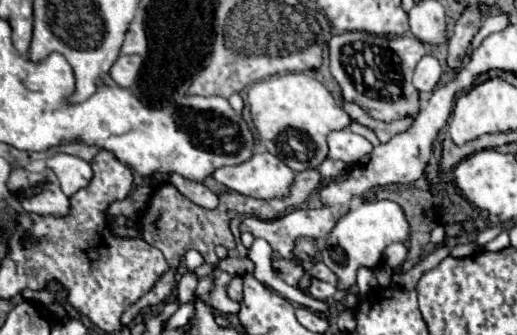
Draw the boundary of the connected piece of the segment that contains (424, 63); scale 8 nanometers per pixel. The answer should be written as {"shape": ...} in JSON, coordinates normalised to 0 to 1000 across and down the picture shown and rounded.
{"shape":[[[820,167],[801,209],[801,257],[809,263],[809,275],[836,275],[851,239],[855,203],[851,185],[839,167]]]}

